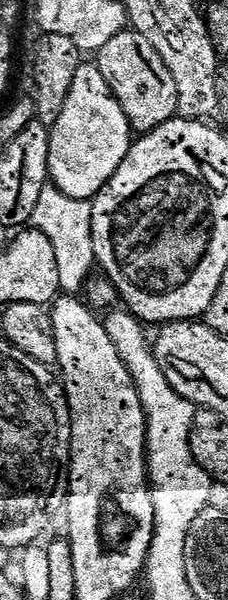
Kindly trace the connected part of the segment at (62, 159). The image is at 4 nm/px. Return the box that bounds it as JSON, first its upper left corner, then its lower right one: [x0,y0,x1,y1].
[49,63,134,201]

